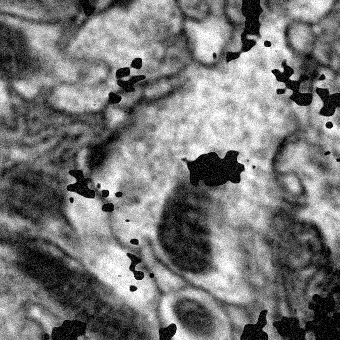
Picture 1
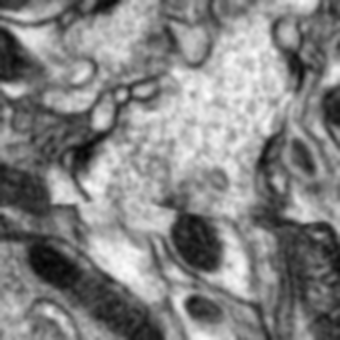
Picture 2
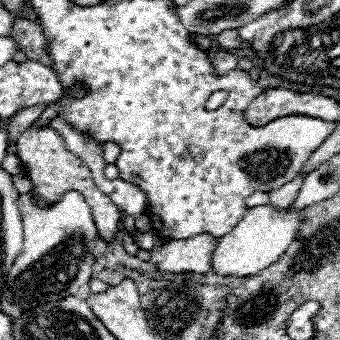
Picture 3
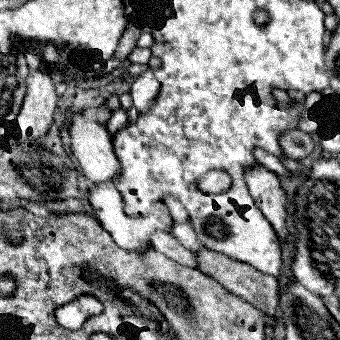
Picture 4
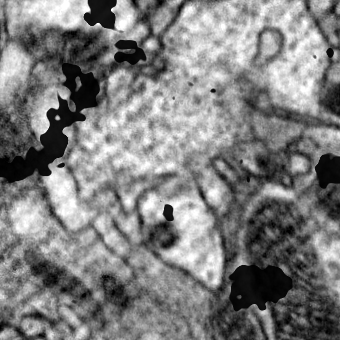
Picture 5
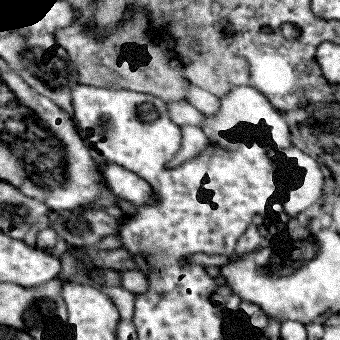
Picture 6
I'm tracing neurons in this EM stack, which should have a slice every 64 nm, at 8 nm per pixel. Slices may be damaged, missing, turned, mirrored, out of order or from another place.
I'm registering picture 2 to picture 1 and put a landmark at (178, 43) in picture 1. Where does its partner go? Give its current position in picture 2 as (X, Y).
(164, 44)

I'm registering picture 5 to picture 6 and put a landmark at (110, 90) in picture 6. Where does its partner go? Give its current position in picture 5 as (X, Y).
(182, 271)

